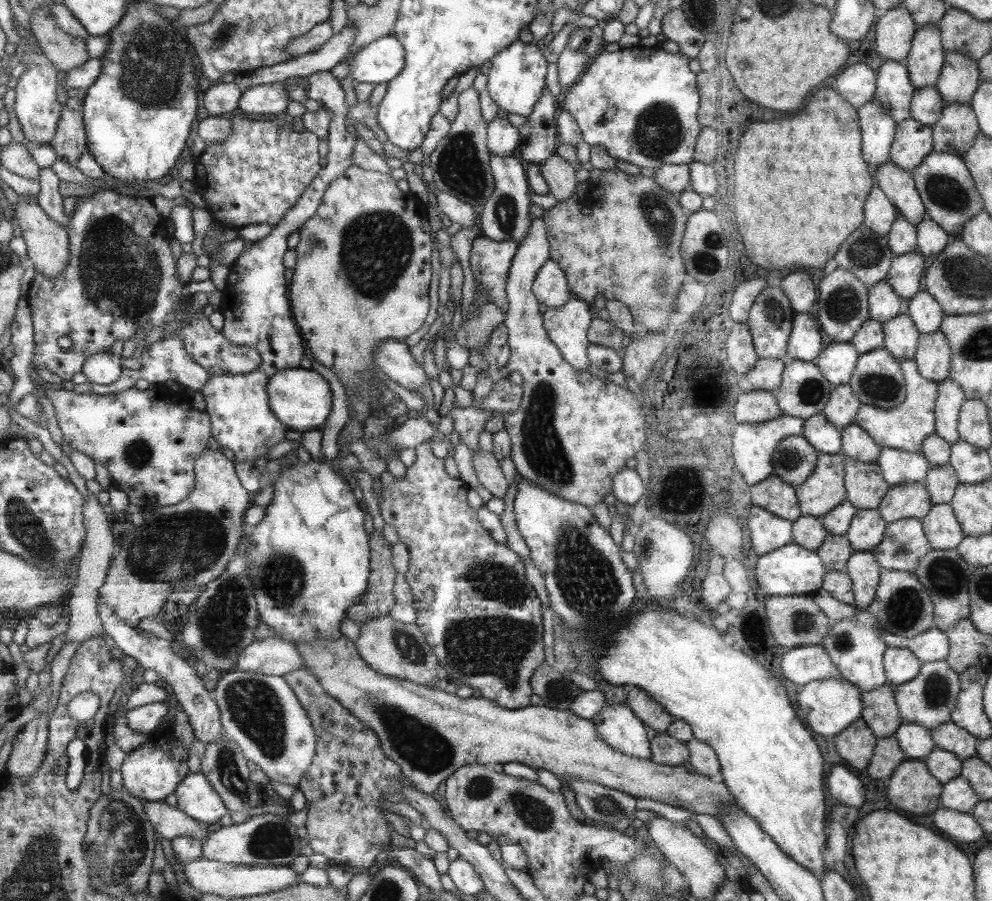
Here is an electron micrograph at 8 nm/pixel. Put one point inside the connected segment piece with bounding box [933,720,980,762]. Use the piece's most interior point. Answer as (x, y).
(951, 737)

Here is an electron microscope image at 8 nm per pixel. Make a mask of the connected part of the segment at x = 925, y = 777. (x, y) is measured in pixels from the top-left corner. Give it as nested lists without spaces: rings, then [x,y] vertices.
[[[906,760],[889,778],[888,796],[894,806],[914,814],[936,812],[942,784],[934,778],[924,760]]]

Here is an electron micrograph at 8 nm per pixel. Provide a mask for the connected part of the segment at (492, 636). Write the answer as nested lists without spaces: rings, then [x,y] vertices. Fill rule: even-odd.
[[[430,442],[418,446],[415,452],[416,461],[405,476],[383,485],[384,491],[374,494],[385,523],[396,527],[399,540],[406,544],[411,556],[405,576],[414,596],[415,623],[425,633],[425,641],[451,680],[478,688],[482,697],[508,710],[526,708],[532,702],[534,670],[544,662],[544,628],[538,594],[524,578],[524,564],[520,564],[518,554],[498,544],[478,521],[477,512],[468,506],[467,484],[446,474],[444,460],[438,460],[432,454]]]

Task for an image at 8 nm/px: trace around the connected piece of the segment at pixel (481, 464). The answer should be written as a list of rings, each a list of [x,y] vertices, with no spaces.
[[[476,447],[473,451],[474,473],[478,477],[479,484],[487,488],[494,497],[502,499],[506,496],[508,482],[501,470],[500,462],[488,452]]]

